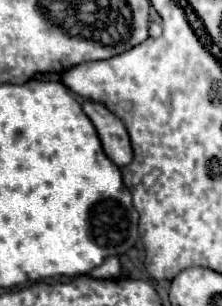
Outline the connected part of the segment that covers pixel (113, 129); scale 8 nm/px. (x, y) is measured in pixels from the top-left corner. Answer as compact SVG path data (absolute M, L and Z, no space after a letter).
M85 100L83 112L91 118L93 126L97 128L97 134L99 134L99 140L103 144L105 154L119 168L127 166L133 160L133 148L131 148L131 140L129 140L129 134L127 134L123 122L99 102Z

